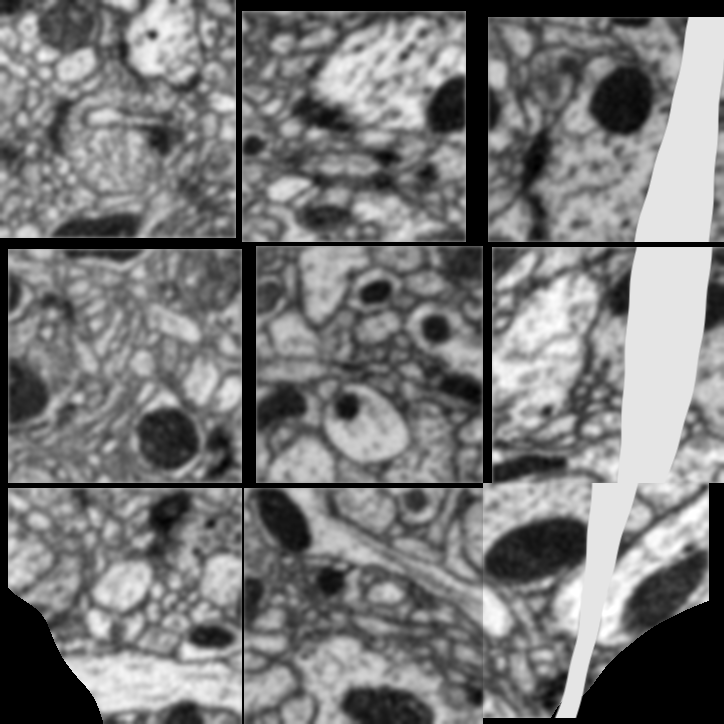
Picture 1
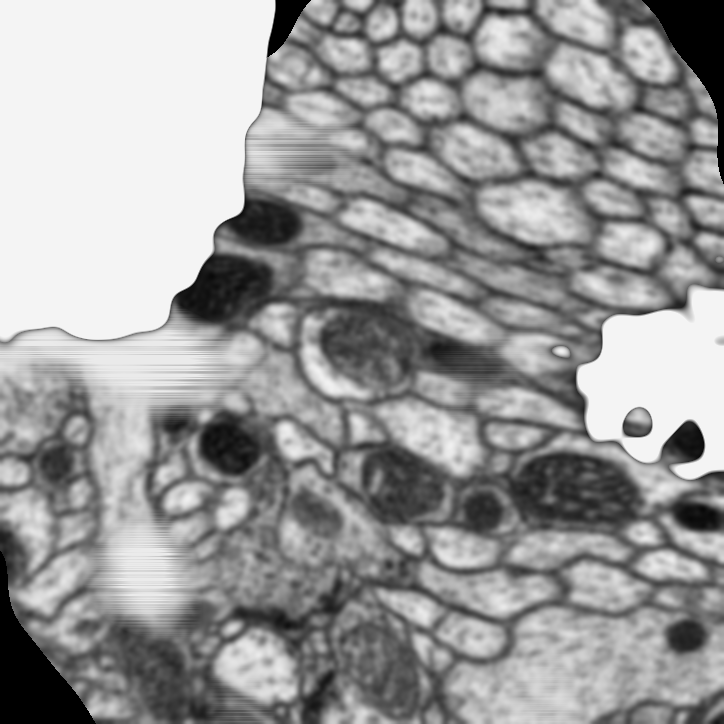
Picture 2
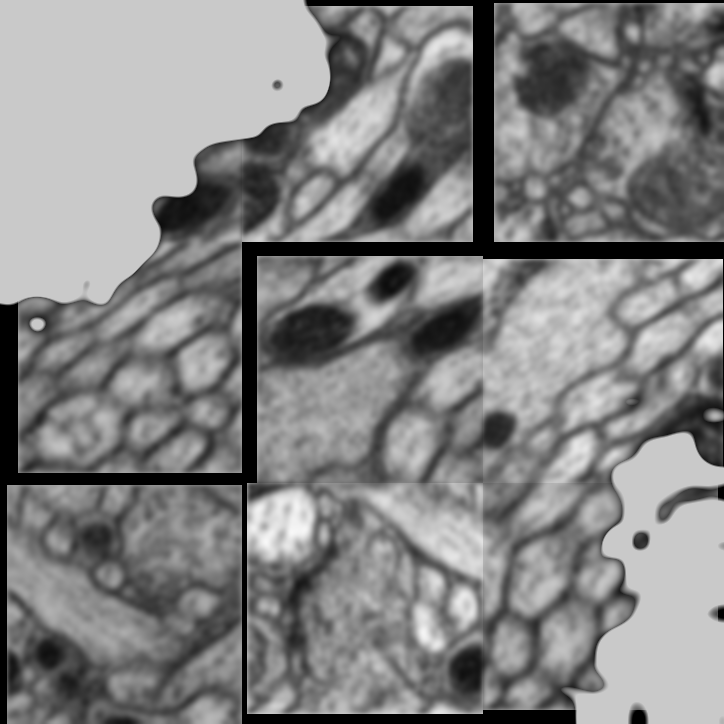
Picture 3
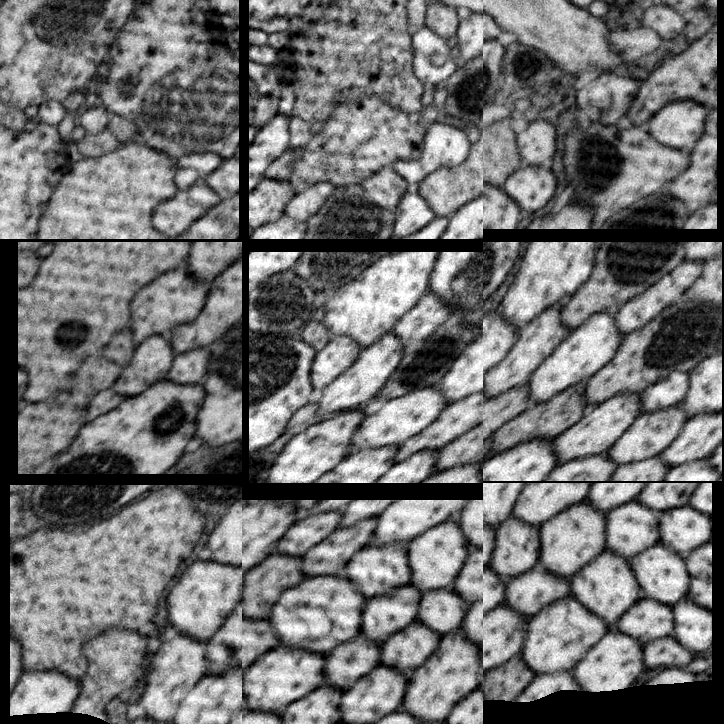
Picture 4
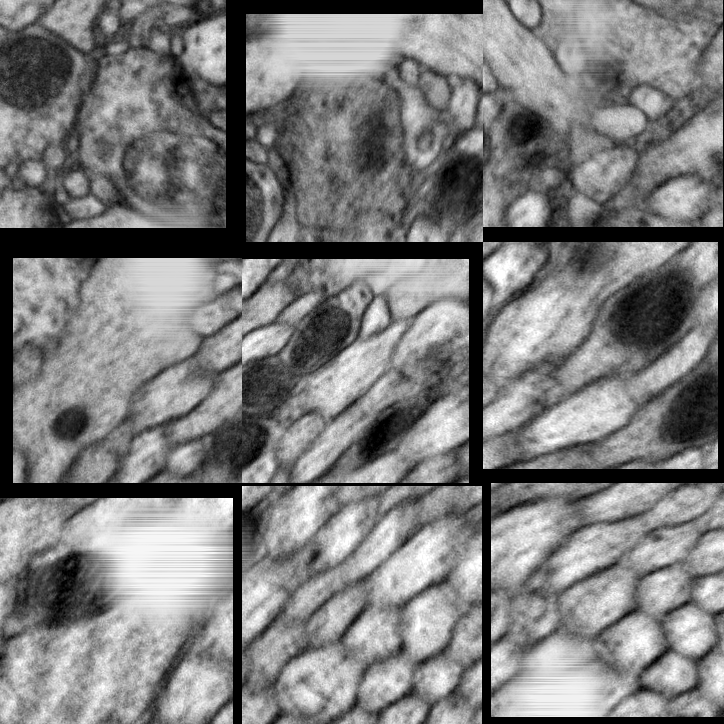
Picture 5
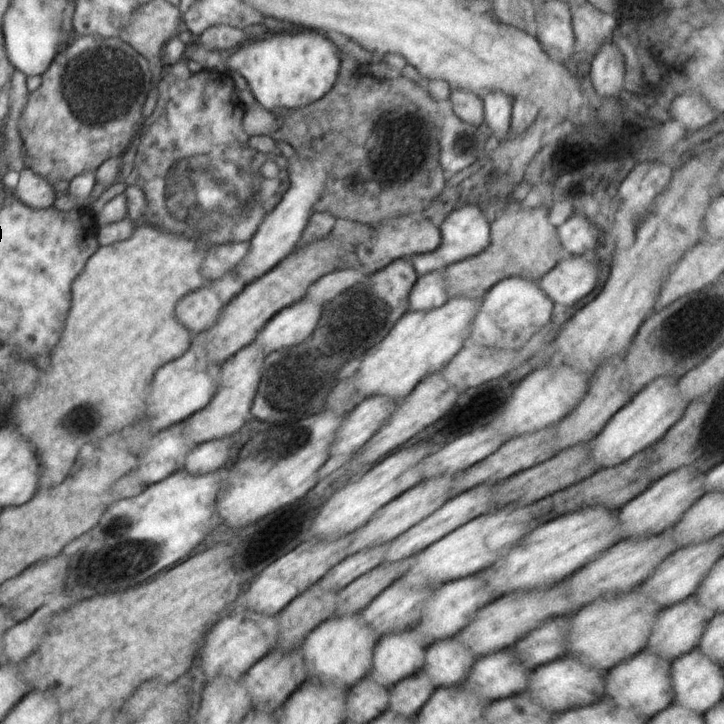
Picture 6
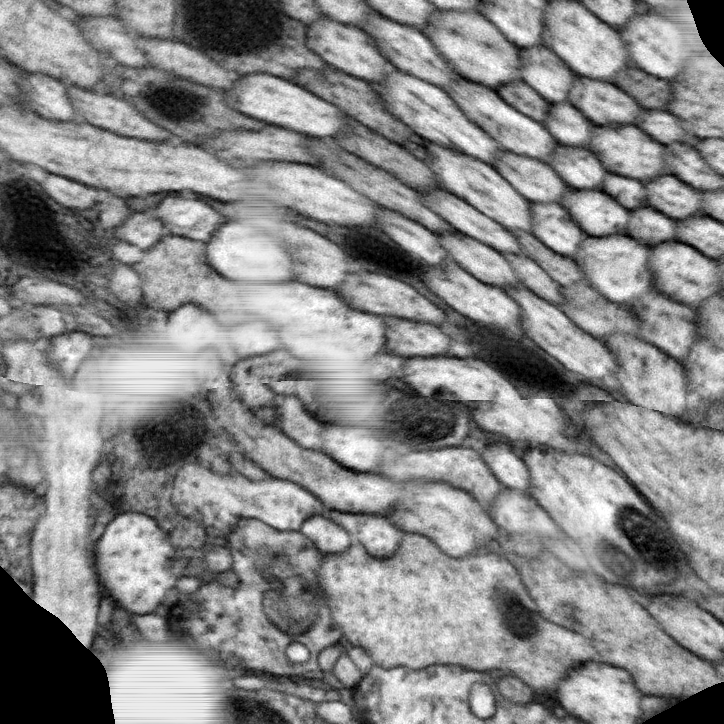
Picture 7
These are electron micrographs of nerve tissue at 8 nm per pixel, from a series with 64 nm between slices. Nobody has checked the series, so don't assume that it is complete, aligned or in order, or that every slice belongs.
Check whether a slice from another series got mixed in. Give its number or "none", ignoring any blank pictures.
1

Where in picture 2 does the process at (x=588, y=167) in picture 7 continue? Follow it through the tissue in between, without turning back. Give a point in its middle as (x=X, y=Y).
(x=671, y=216)

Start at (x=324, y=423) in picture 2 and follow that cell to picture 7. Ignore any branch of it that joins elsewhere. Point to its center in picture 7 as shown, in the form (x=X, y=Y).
(x=174, y=271)

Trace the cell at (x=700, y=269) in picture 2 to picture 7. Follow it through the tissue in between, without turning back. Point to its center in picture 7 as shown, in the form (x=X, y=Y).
(x=550, y=222)

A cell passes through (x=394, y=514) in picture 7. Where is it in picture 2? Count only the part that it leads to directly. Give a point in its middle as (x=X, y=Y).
(x=596, y=583)

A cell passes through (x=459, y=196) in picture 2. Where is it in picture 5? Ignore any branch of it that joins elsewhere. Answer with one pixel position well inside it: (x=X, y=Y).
(x=637, y=492)

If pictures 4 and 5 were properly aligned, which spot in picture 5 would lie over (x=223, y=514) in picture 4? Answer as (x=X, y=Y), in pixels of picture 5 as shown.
(x=207, y=614)

